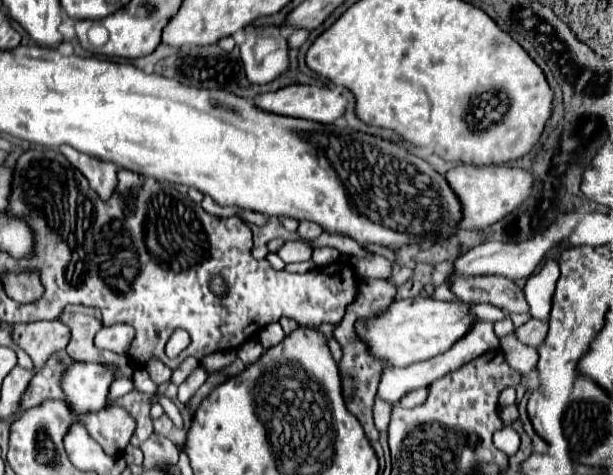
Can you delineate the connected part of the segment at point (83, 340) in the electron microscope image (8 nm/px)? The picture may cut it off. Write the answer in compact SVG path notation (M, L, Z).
M62 312L58 316L62 324L70 328L70 342L66 346L66 352L72 360L82 360L82 362L96 362L102 366L114 366L114 380L118 378L132 378L132 364L130 360L124 362L122 356L116 356L110 350L100 350L94 346L94 336L102 328L100 320L94 316L86 314L68 314Z

